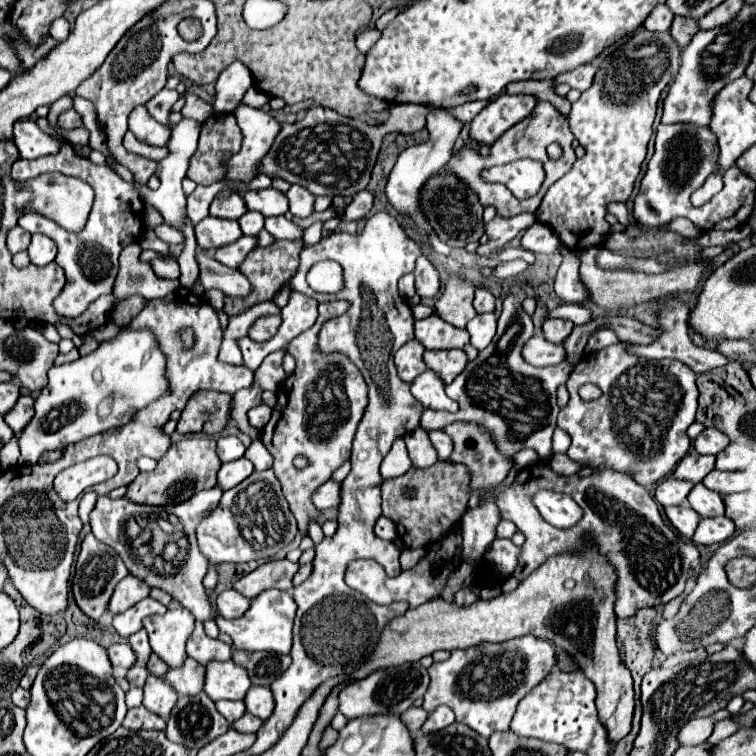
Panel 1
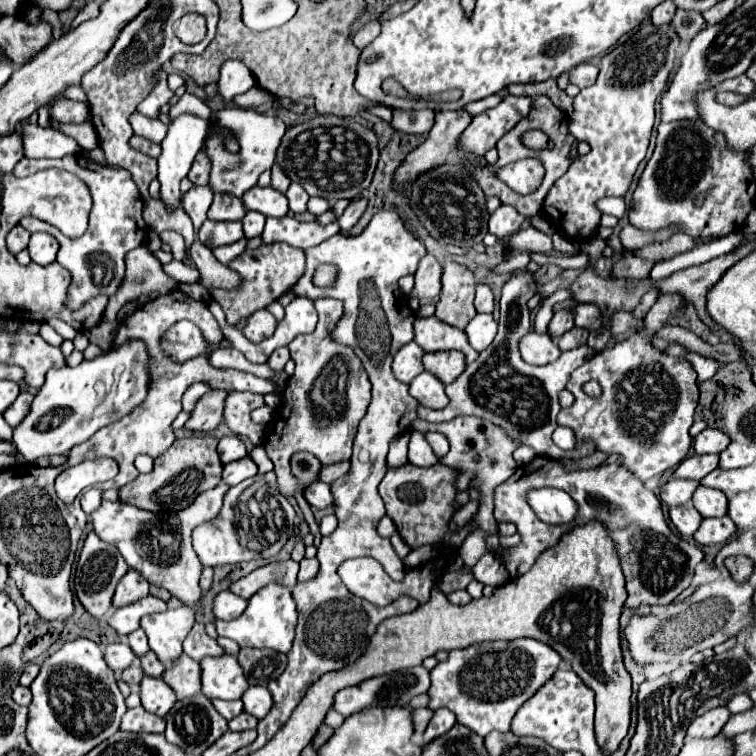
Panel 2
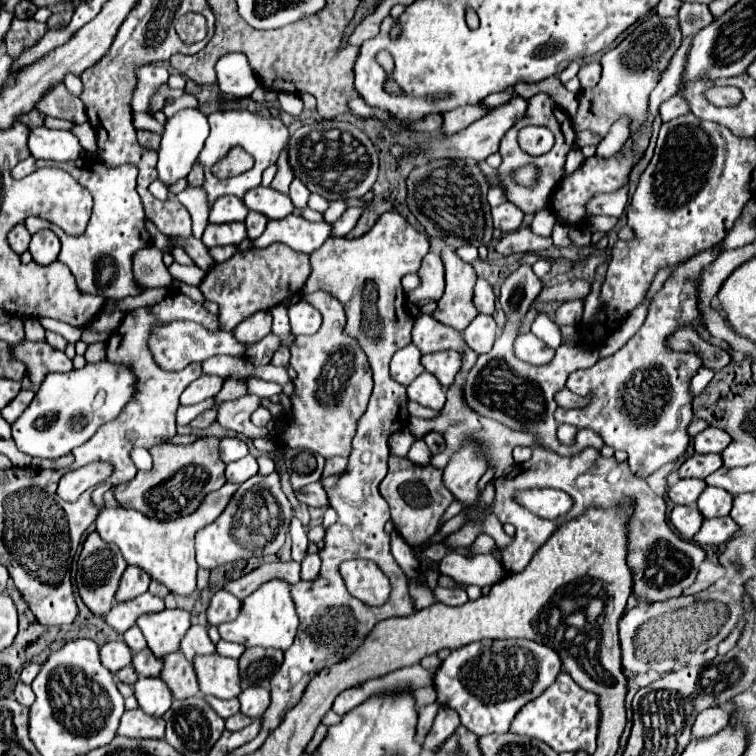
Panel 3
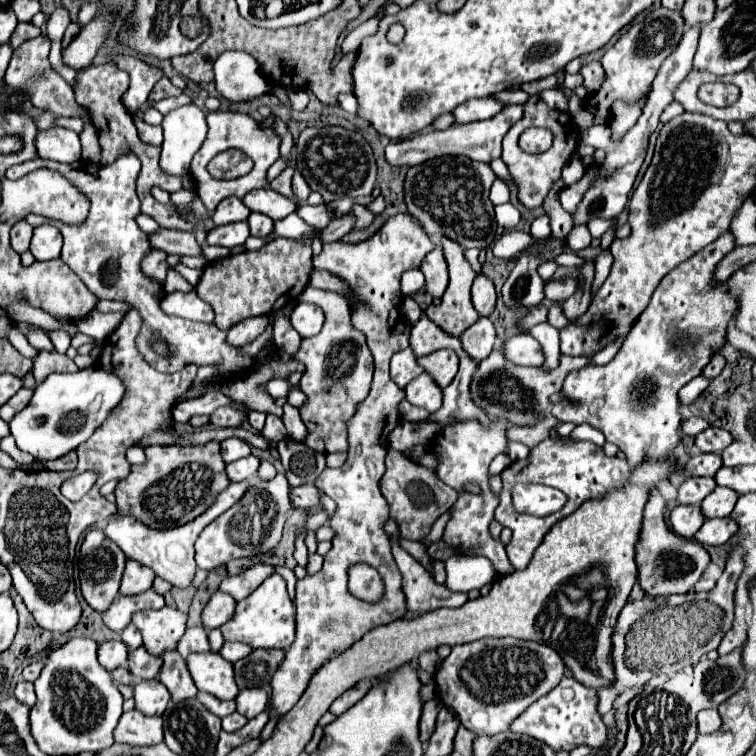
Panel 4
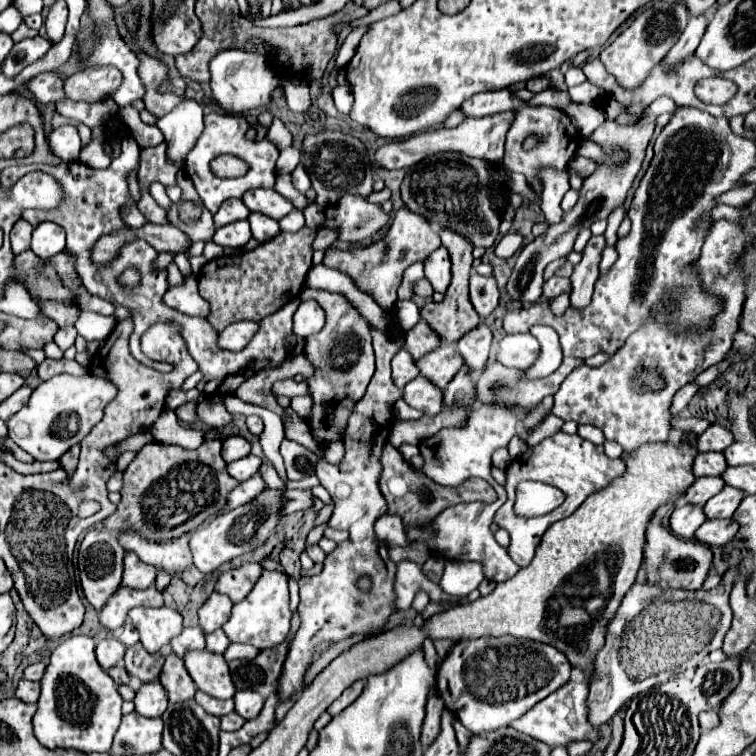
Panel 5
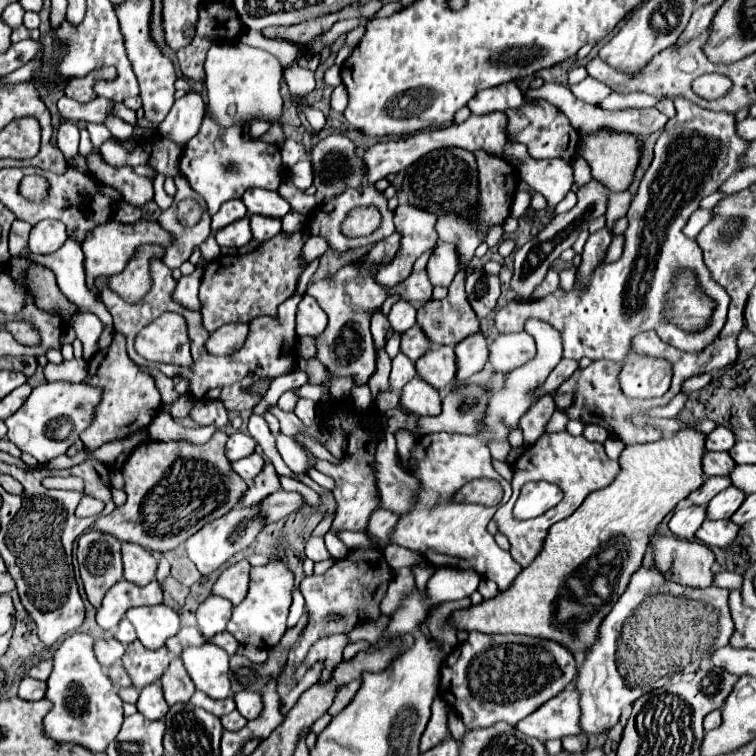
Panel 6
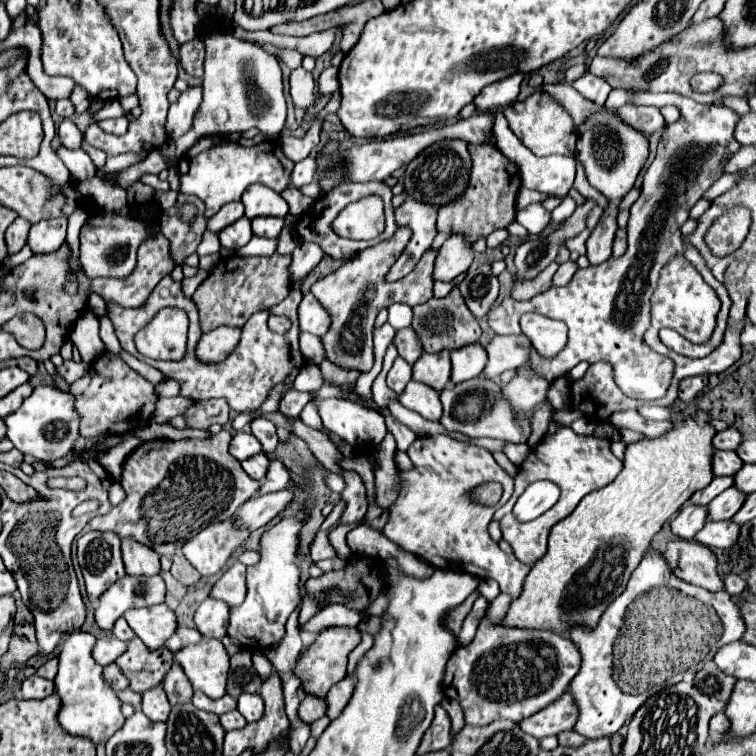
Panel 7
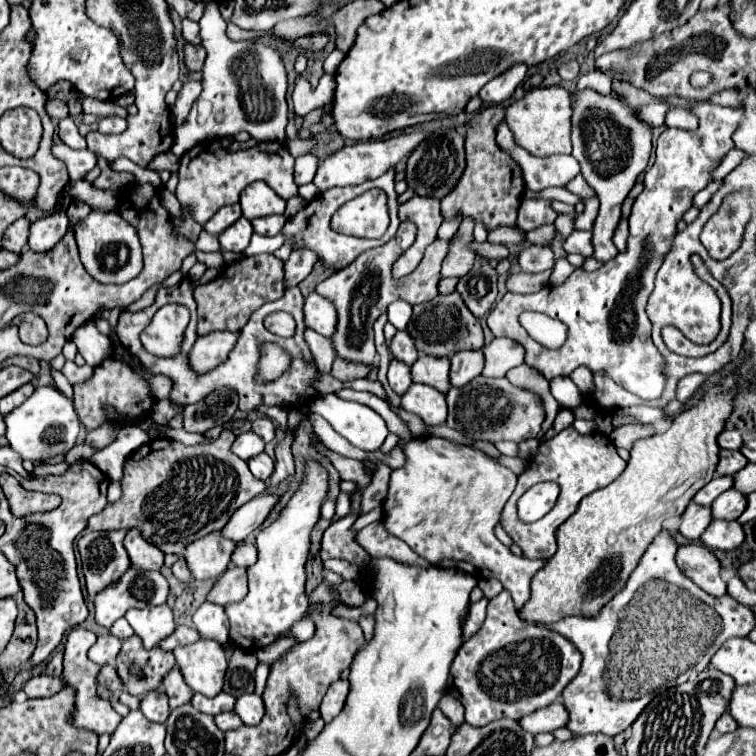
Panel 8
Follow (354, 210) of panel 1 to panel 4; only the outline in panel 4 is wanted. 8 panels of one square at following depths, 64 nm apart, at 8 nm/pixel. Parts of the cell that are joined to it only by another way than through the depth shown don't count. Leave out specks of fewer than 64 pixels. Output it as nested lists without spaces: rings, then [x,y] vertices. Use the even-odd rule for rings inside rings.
[[[340,216],[340,218],[332,218],[330,224],[320,232],[320,240],[326,244],[326,242],[336,242],[340,240],[344,234],[348,234],[348,230],[352,228],[352,222],[354,216]]]

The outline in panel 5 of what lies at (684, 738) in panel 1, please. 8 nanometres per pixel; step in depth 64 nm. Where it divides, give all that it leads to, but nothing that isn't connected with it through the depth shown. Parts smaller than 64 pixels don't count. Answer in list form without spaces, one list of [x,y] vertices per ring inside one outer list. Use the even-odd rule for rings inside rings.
[[[708,710],[708,712],[700,714],[700,728],[702,728],[702,732],[716,728],[716,724],[720,724],[716,710]]]

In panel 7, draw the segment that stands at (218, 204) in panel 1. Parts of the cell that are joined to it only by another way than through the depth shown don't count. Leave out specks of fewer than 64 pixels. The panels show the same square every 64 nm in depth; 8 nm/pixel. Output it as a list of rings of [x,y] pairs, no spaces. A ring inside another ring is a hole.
[[[230,202],[230,204],[226,204],[226,206],[222,206],[210,220],[208,220],[208,224],[206,224],[206,228],[210,230],[210,232],[220,232],[220,230],[224,230],[226,226],[230,226],[232,222],[236,222],[238,218],[242,218],[244,216],[244,206],[242,206],[242,202]]]

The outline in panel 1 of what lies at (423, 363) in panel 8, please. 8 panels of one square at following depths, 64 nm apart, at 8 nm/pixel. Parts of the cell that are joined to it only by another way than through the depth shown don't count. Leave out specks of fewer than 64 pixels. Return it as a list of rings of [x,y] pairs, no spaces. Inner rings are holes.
[[[426,350],[424,362],[444,380],[444,384],[450,384],[466,368],[468,360],[464,350]]]

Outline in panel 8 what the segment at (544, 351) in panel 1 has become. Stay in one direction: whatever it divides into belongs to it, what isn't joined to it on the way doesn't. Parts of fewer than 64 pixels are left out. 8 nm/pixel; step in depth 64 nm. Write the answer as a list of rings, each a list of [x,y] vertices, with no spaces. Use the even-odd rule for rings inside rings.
[[[494,338],[488,346],[484,346],[484,370],[482,376],[488,378],[504,378],[508,370],[520,366],[524,362],[524,348],[508,338]]]

